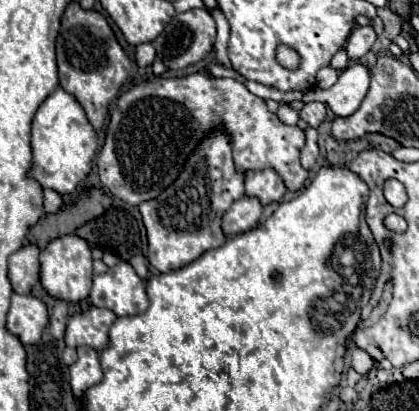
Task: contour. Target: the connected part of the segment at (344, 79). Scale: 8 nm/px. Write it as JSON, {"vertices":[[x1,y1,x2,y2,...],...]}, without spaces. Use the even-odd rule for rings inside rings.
{"vertices":[[360,61,352,63,350,67,346,67,346,69,340,73,338,83,332,85,330,89,314,87,314,89,308,89,308,91,304,91,304,93,300,93,300,91,286,91,286,93,282,93,282,91,278,91,278,89,260,85,260,83,256,83,256,81,248,81,248,79,240,77,234,69,224,67,224,65,216,65,216,63,210,63,210,65,208,65,208,71,210,71,212,75,218,75,218,77,232,77,232,79,244,83,244,85,246,85,254,95,258,95,260,99,274,99,274,101,278,101,278,103,290,103,290,101,304,101,304,103,308,103,308,101,322,101,322,103,326,103,326,105,334,111,334,115,340,115,340,117,348,117,348,115,352,115,352,113,360,107,362,99,364,99,366,93,368,93,368,85,370,85,370,69,368,69,364,63,360,63]]}

